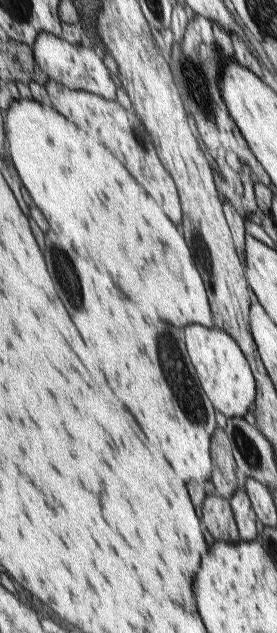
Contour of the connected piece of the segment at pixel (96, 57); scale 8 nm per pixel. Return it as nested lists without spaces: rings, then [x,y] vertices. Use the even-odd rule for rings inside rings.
[[[51,33],[41,35],[34,49],[37,62],[49,74],[51,81],[58,82],[75,92],[88,92],[101,96],[105,100],[115,100],[115,84],[111,80],[111,74],[109,74],[107,66],[103,64],[101,55],[97,54],[95,50],[85,48],[85,46],[69,44],[69,41]]]

